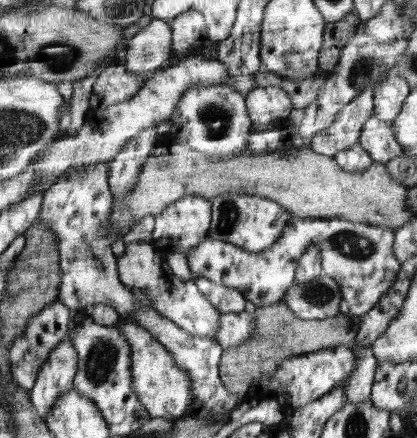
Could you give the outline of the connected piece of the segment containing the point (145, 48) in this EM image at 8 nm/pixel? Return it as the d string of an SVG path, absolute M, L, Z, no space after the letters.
M152 18L147 25L140 27L140 30L128 41L125 49L126 55L121 56L121 62L132 72L134 76L150 78L156 70L160 69L163 64L174 58L172 48L172 29L170 20Z

